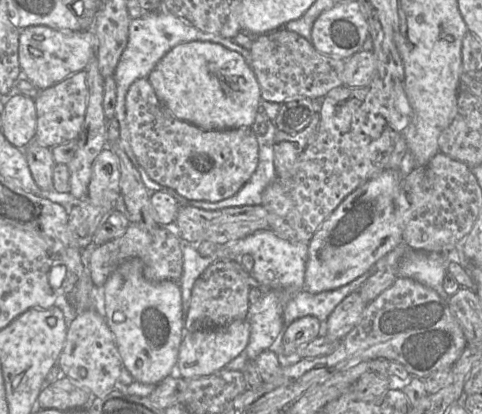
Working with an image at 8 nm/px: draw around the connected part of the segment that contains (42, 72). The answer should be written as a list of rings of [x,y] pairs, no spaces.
[[[43,25],[20,29],[18,57],[22,76],[40,90],[49,88],[85,70],[97,48],[98,39],[93,30],[57,30]]]

